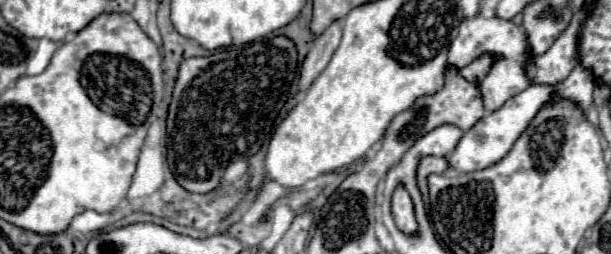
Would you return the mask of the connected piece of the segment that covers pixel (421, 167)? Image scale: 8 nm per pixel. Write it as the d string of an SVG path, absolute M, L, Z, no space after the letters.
M422 158L416 170L416 178L418 178L418 188L422 192L422 198L428 204L428 186L426 186L426 178L428 174L442 174L448 168L446 158Z

